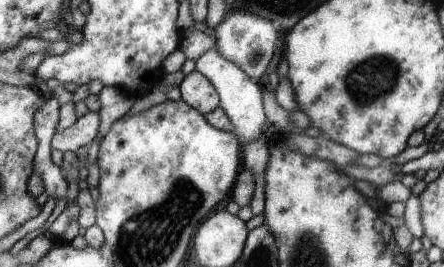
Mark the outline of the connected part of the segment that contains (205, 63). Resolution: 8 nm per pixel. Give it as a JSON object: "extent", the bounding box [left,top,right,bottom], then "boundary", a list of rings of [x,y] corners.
{"extent":[195,48,268,145],"boundary":[[[215,48],[207,50],[200,58],[197,58],[195,71],[206,75],[214,84],[215,90],[218,91],[221,99],[220,107],[226,111],[227,116],[234,124],[232,133],[238,135],[243,140],[244,145],[257,140],[268,122],[264,111],[262,90],[259,88],[258,83],[251,80],[237,64],[229,62],[228,58],[219,54]]]}

